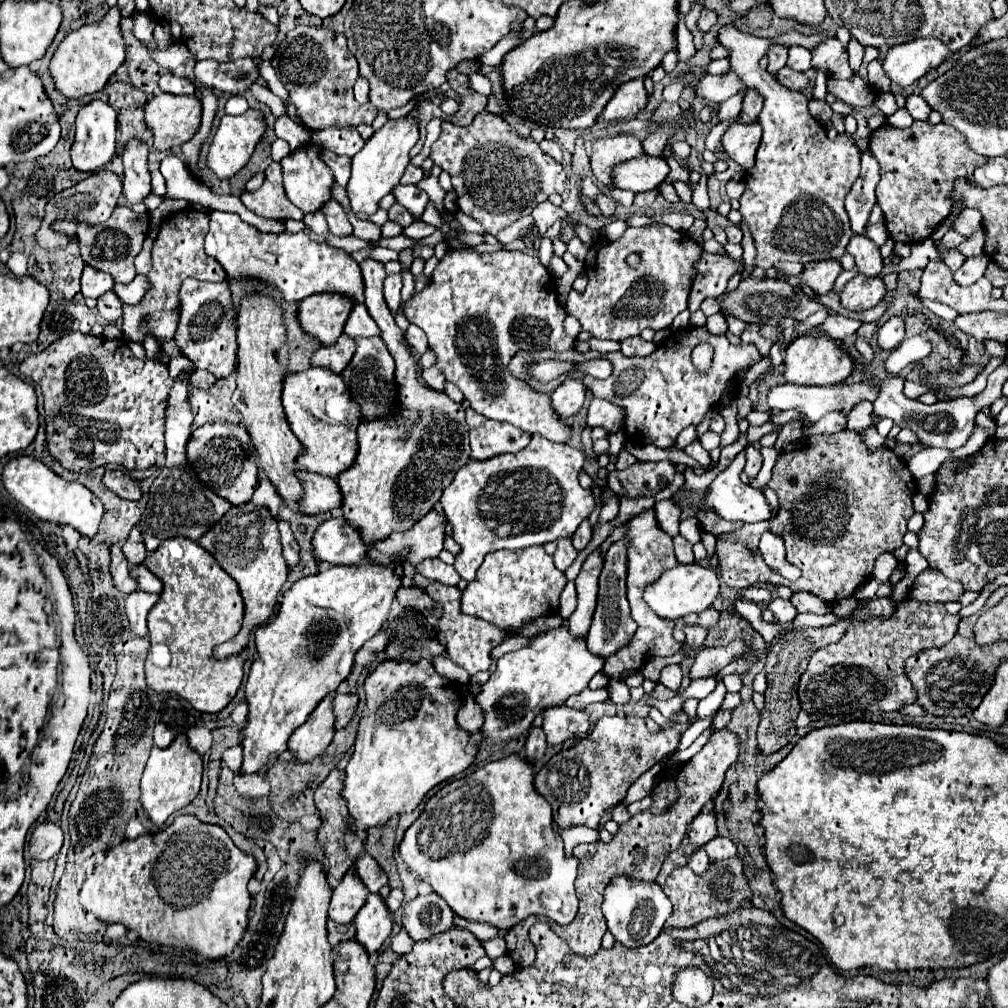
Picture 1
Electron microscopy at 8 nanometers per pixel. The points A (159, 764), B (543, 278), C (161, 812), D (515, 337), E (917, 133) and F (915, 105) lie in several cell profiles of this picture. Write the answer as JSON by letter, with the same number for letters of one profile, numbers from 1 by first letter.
{"A":1,"B":2,"C":1,"D":2,"E":3,"F":4}

